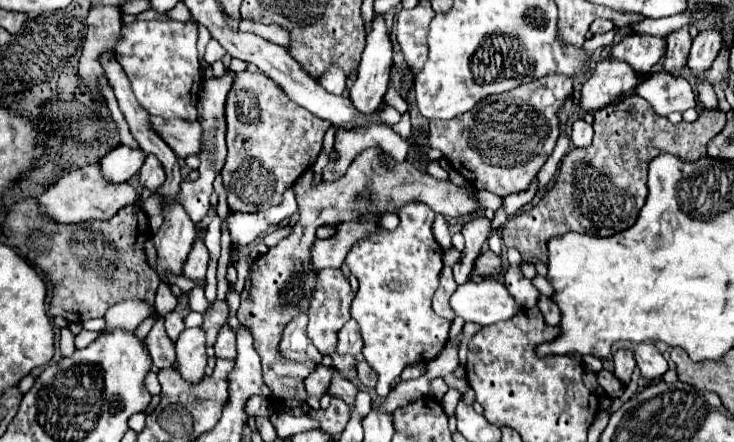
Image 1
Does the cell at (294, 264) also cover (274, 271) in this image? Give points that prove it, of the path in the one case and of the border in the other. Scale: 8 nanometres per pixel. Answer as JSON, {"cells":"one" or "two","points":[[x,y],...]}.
{"cells":"one","points":[[279,262]]}

